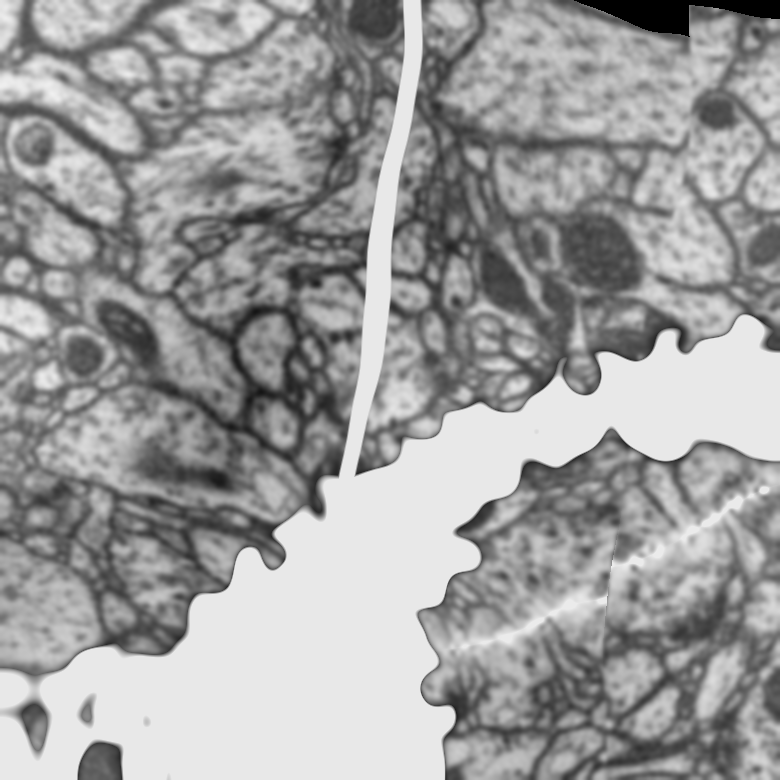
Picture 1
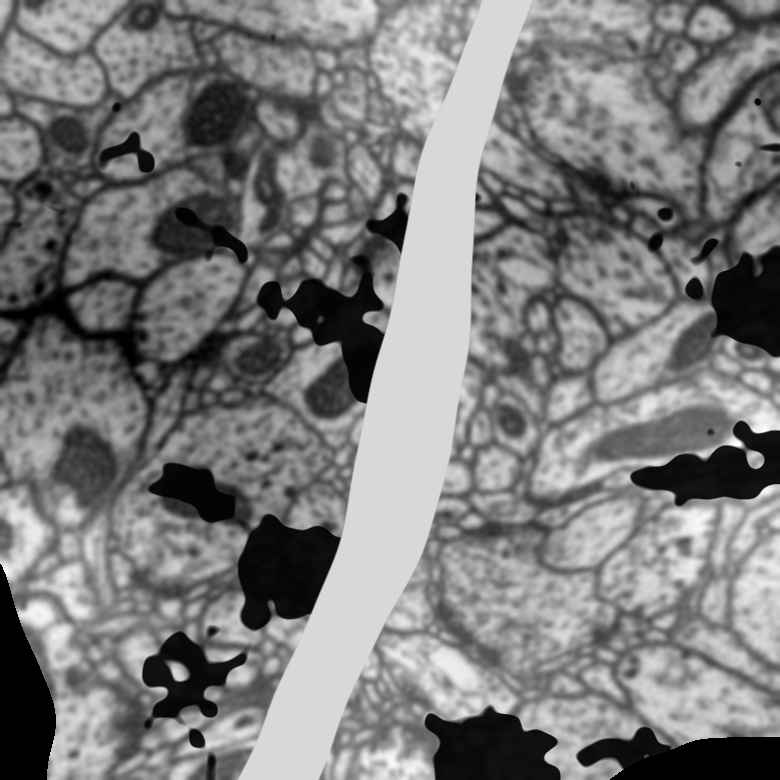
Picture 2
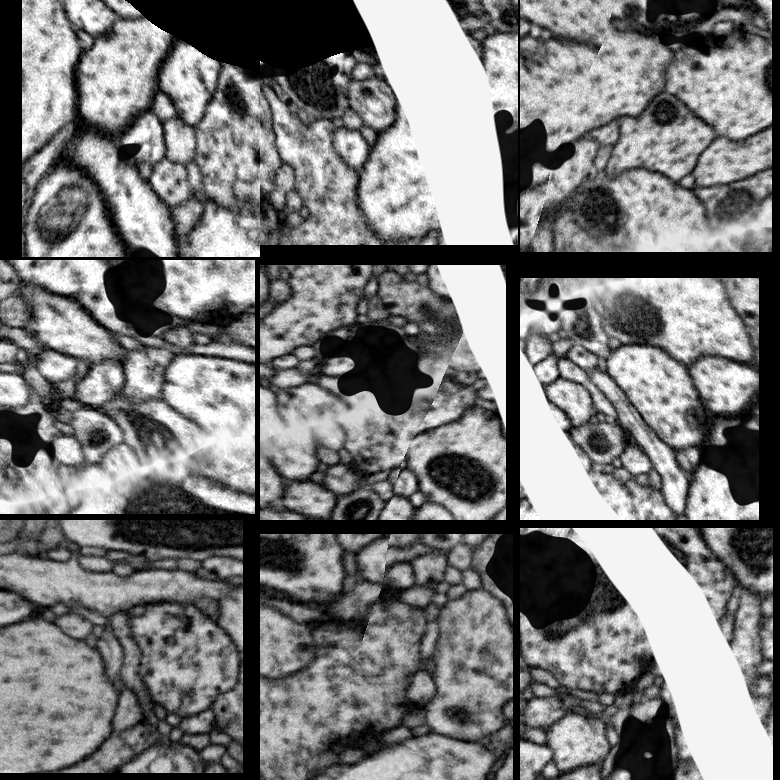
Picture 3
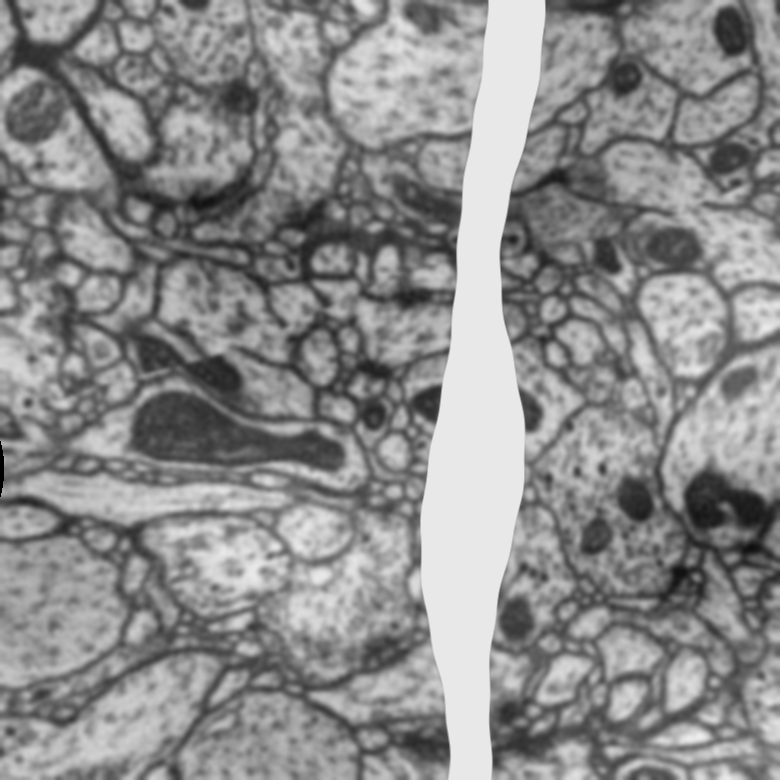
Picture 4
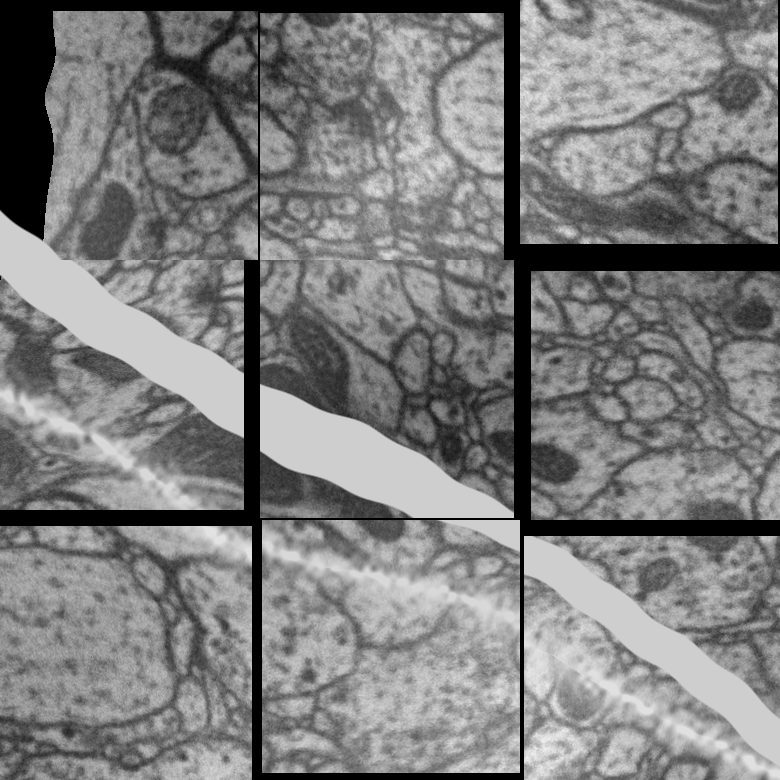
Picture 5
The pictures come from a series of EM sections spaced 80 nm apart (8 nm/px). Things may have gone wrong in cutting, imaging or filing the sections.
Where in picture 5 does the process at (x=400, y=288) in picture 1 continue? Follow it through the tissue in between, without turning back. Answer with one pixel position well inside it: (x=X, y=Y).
(x=465, y=301)

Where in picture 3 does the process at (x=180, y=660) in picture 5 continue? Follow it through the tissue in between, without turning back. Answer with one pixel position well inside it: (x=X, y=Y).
(x=110, y=645)

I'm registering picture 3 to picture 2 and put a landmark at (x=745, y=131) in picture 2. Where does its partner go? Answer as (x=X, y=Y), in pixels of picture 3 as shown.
(x=95, y=242)

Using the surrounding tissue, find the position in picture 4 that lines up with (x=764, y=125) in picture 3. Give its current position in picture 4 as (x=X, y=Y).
(x=724, y=76)

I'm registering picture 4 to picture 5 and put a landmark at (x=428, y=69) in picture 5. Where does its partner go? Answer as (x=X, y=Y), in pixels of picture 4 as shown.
(x=311, y=52)

